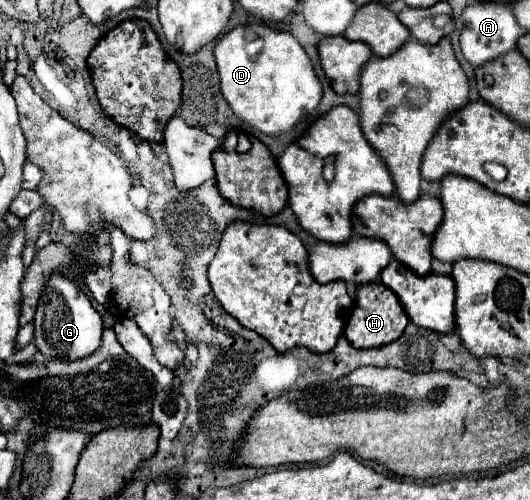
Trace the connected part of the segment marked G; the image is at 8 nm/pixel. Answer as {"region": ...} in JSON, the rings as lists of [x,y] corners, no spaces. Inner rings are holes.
{"region":[[[62,271],[50,273],[46,287],[42,289],[36,317],[34,317],[34,343],[46,357],[88,357],[100,347],[102,339],[102,319],[92,307],[90,299],[78,285],[78,281],[68,279]]]}

